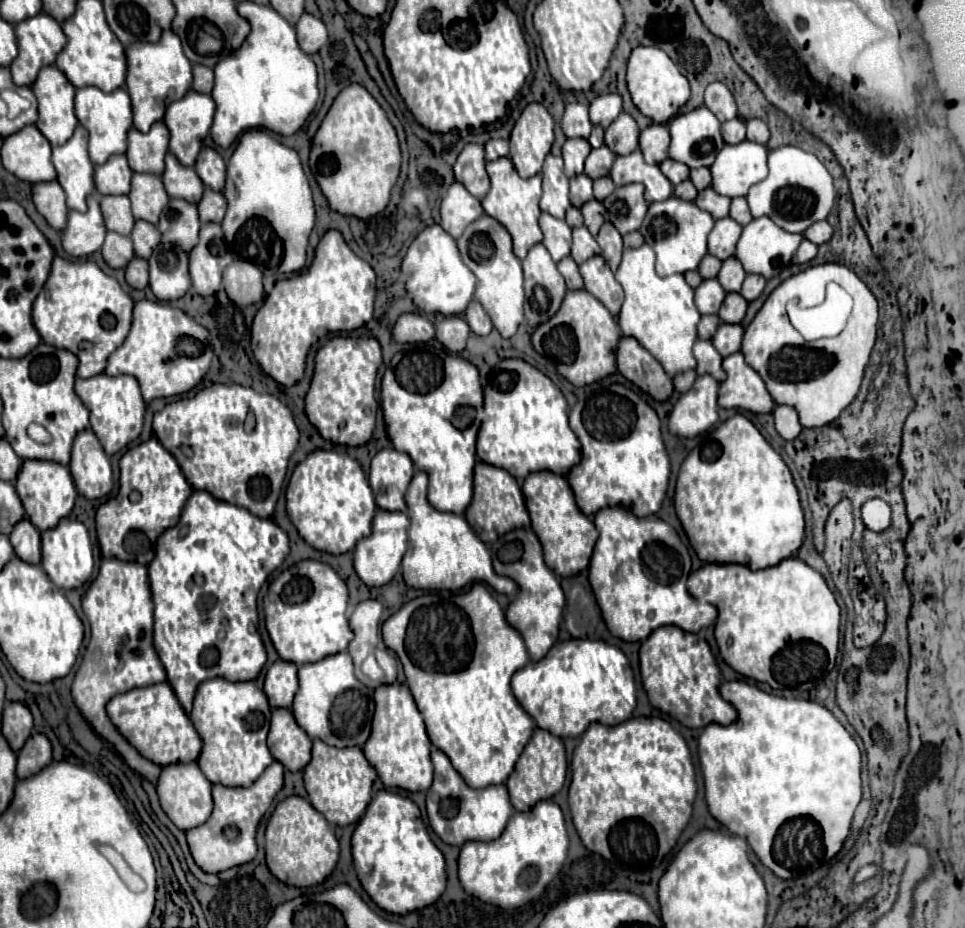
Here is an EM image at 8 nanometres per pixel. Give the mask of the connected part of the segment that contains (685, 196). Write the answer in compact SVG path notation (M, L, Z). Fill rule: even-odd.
M685 180L685 182L681 182L681 184L675 186L673 196L681 198L681 200L695 200L697 198L697 190L695 190L695 186L693 186L691 180Z

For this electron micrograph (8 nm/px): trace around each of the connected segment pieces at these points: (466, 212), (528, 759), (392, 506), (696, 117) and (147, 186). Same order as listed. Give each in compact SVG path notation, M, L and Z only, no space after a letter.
M455 182L449 186L447 194L441 202L441 226L453 238L459 238L469 226L483 214L483 206L479 198L475 198L463 184Z
M537 728L529 744L525 746L523 754L519 756L515 770L505 782L509 796L511 796L511 804L521 812L531 810L539 800L547 800L561 790L565 782L565 774L567 774L567 758L565 758L563 742L557 736L553 736L549 730Z
M395 448L379 450L369 468L369 482L379 508L405 512L405 490L413 478L413 462Z
M707 106L679 114L669 124L669 134L669 158L687 164L689 168L711 166L719 150L725 146L721 138L721 122Z
M133 174L131 182L131 210L137 220L145 220L151 224L159 222L159 214L169 202L169 196L163 188L161 176L155 174Z

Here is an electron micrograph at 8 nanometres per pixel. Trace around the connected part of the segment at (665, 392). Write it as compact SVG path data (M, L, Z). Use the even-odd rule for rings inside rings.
M621 336L617 344L617 370L643 392L651 394L655 400L667 400L673 392L673 380L665 374L663 366L631 336Z

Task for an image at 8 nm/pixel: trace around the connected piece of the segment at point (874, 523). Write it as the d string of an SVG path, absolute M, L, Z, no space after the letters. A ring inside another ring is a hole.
M871 498L861 506L863 524L873 532L883 532L891 526L891 508L879 498Z

